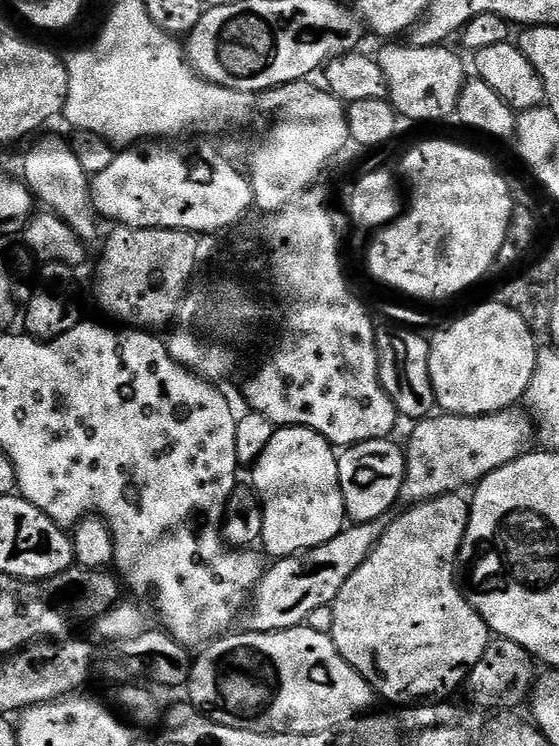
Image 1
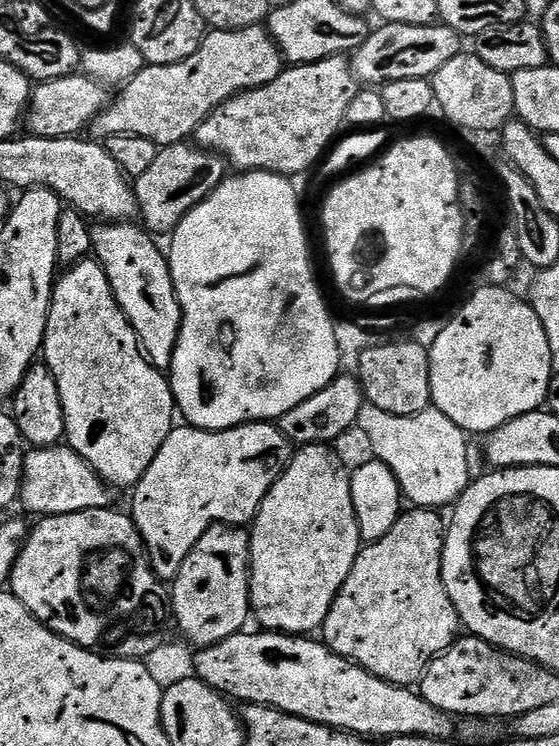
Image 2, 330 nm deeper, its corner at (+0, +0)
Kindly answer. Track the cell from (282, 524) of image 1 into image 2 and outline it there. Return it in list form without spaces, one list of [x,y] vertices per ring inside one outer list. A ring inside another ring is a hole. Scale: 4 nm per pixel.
[[[305,444],[297,447],[292,454],[292,461],[284,467],[284,471],[274,482],[272,489],[266,494],[262,506],[258,510],[255,520],[250,525],[250,543],[252,545],[252,558],[250,561],[250,608],[260,619],[259,627],[270,632],[282,632],[285,634],[312,634],[315,630],[323,629],[326,622],[326,614],[330,614],[330,606],[334,598],[338,598],[338,590],[346,582],[350,570],[359,554],[362,541],[358,530],[358,518],[354,514],[354,502],[350,494],[350,482],[352,477],[350,471],[342,464],[338,454],[332,446],[326,444]]]

